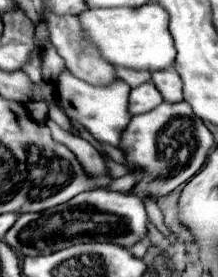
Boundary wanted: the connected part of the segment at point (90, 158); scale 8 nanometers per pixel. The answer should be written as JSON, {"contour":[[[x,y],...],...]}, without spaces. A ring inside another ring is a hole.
{"contour":[[[48,119],[46,125],[50,127],[52,137],[54,137],[56,141],[64,143],[64,145],[78,157],[78,161],[80,161],[80,165],[82,165],[82,169],[84,169],[84,173],[86,173],[88,177],[106,175],[106,165],[104,165],[102,155],[100,155],[88,141],[84,141],[82,137],[70,135],[70,133],[64,131],[62,127],[58,127],[52,119]]]}

